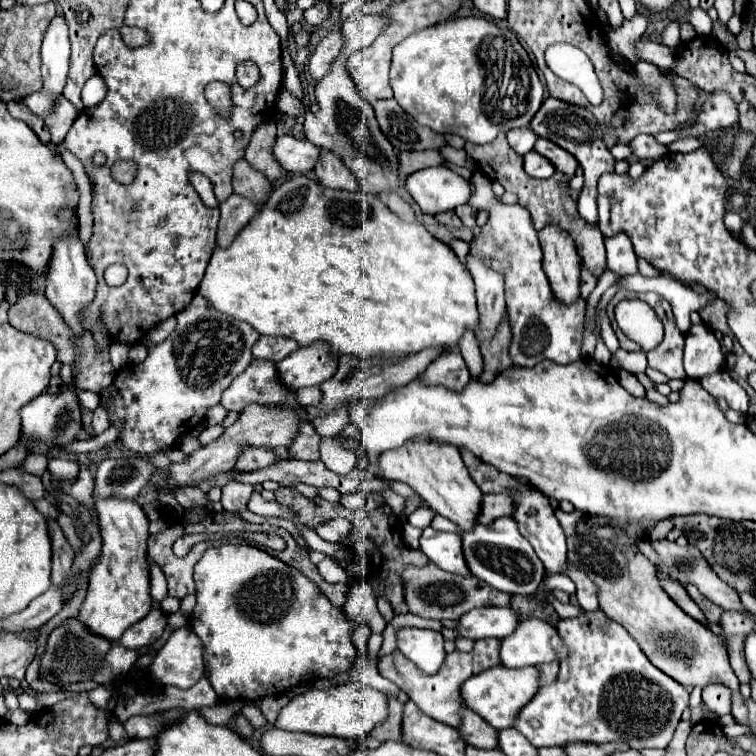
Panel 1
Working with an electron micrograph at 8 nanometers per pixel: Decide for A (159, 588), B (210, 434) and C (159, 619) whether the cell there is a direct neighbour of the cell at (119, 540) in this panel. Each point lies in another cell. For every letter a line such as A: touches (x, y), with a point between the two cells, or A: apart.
A: touches (150, 580)
B: apart
C: touches (132, 624)

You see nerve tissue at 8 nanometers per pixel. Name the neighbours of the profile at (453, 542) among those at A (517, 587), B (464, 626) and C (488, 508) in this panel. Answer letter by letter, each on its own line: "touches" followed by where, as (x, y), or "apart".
A: touches (463, 555)
B: apart
C: apart

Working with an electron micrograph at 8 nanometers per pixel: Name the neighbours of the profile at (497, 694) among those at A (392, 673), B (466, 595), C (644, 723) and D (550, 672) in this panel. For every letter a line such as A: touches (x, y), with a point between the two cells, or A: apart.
A: touches (470, 677)
B: apart
C: touches (522, 707)
D: touches (538, 676)

